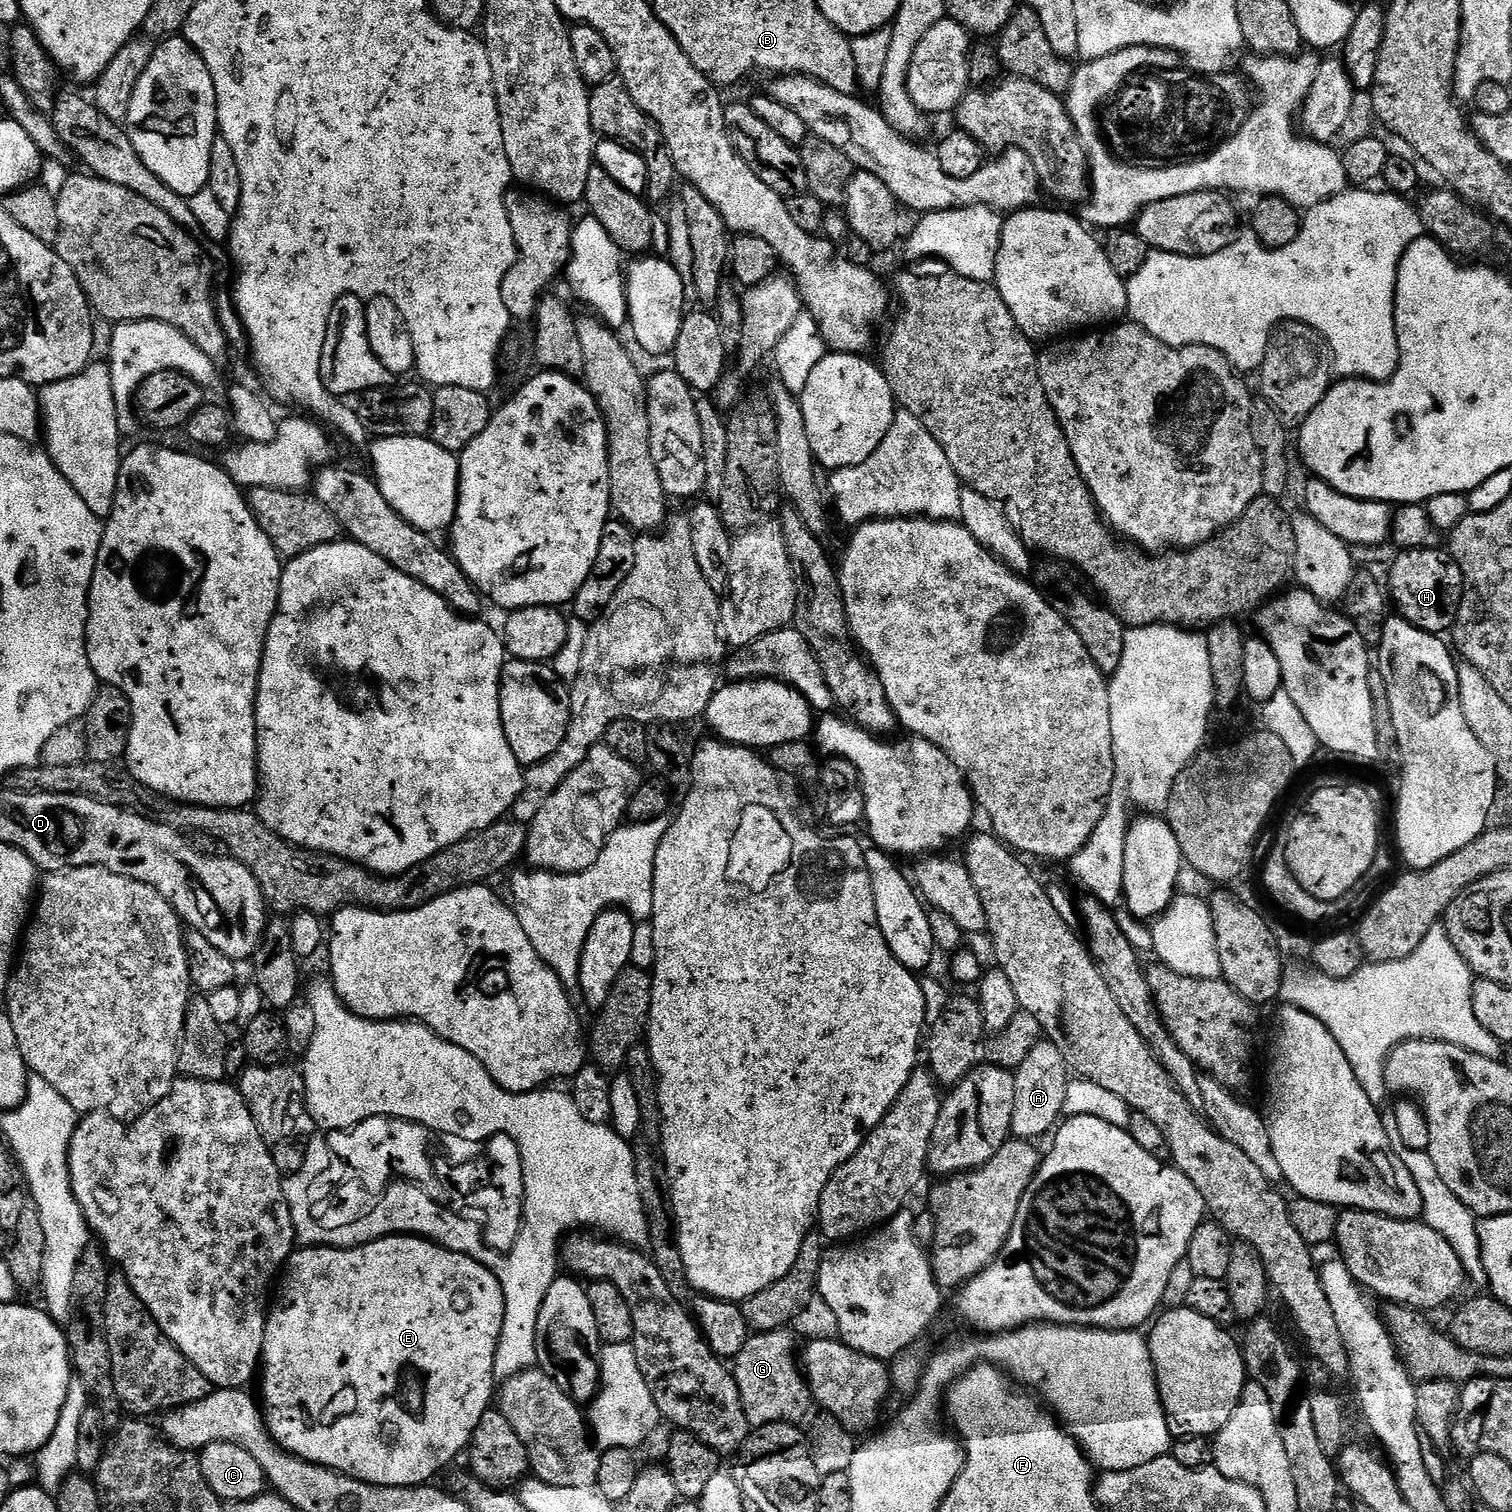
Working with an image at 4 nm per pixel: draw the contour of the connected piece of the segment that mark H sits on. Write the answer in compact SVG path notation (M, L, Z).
M1419 548L1418 550L1404 550L1400 557L1392 564L1388 572L1388 584L1386 580L1386 592L1390 597L1393 609L1404 619L1408 620L1423 632L1444 634L1456 623L1456 610L1460 606L1462 595L1462 577L1460 569L1452 563L1451 559L1443 551L1434 548Z

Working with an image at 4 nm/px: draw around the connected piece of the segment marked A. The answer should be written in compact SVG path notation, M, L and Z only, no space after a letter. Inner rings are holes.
M1041 1042L1034 1046L1034 1050L1030 1050L1030 1054L1026 1054L1024 1061L1014 1069L1014 1075L1016 1081L1011 1135L1018 1140L1039 1141L1039 1136L1047 1137L1063 1117L1063 1102L1070 1081L1070 1069L1052 1043Z

